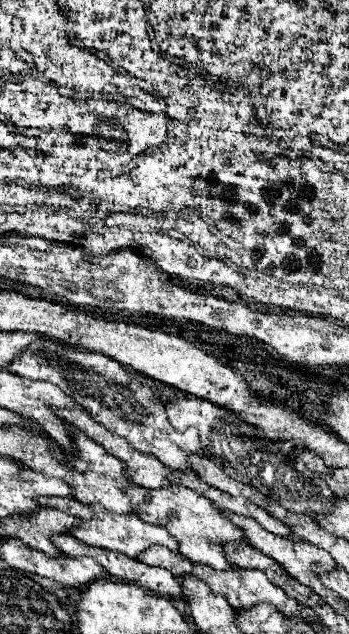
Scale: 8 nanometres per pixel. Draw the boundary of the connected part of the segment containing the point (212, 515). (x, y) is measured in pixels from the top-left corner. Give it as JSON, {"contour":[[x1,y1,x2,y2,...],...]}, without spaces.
{"contour":[[130,486,124,490,124,494,128,496,134,514,148,524,166,528,168,534,178,540,178,552,190,558,192,562,202,562,210,564,216,570,226,570,230,562,224,556,222,544,228,540,246,542,242,530,236,528,230,520,226,520,222,512,208,498,198,496,194,490,180,486,162,486,158,490]]}

